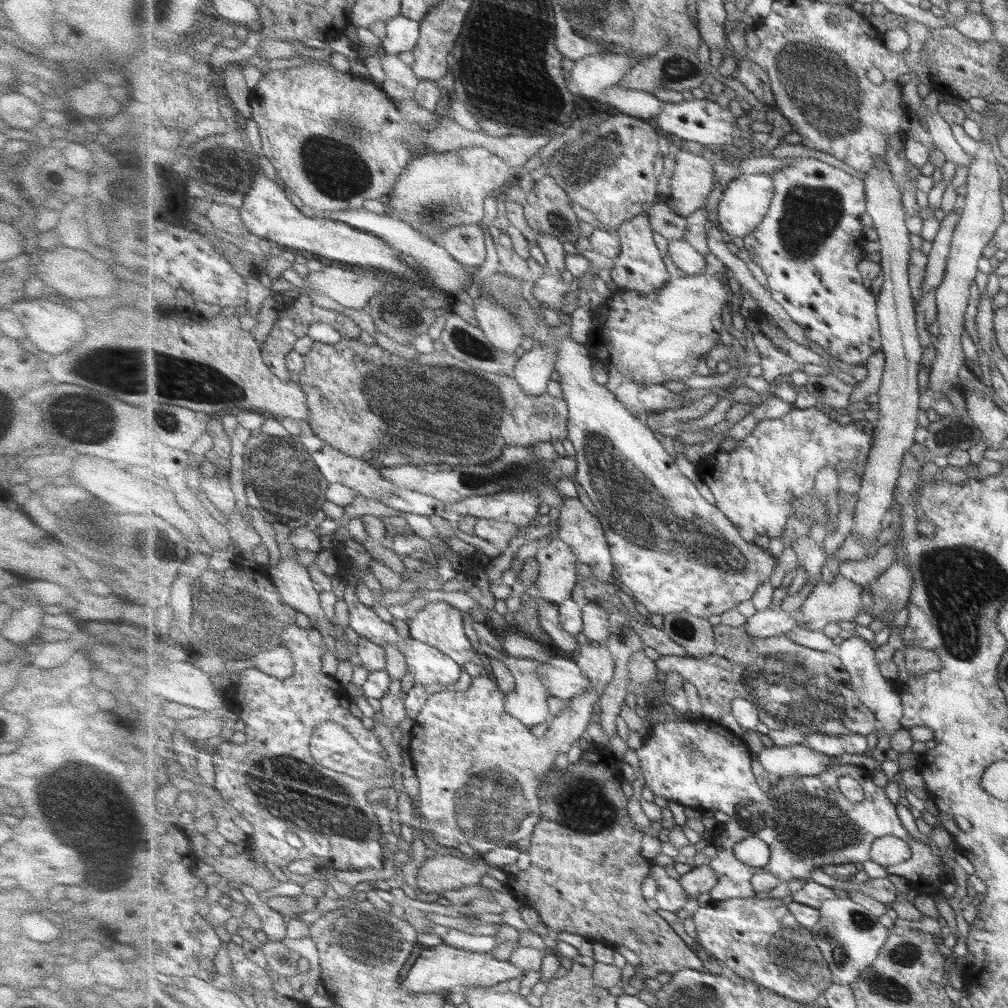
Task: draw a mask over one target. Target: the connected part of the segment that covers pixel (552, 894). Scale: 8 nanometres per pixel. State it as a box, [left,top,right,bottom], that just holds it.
[505,745,706,983]

